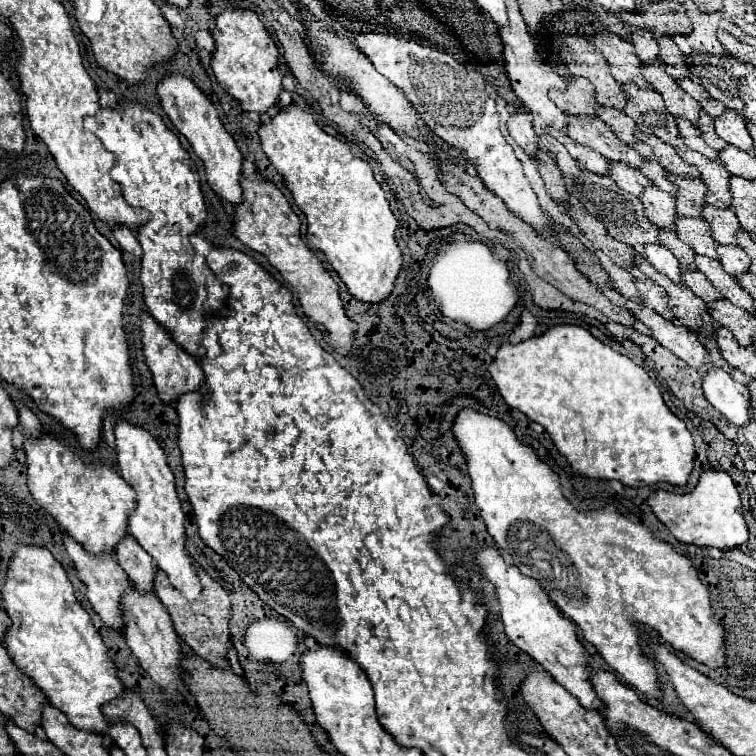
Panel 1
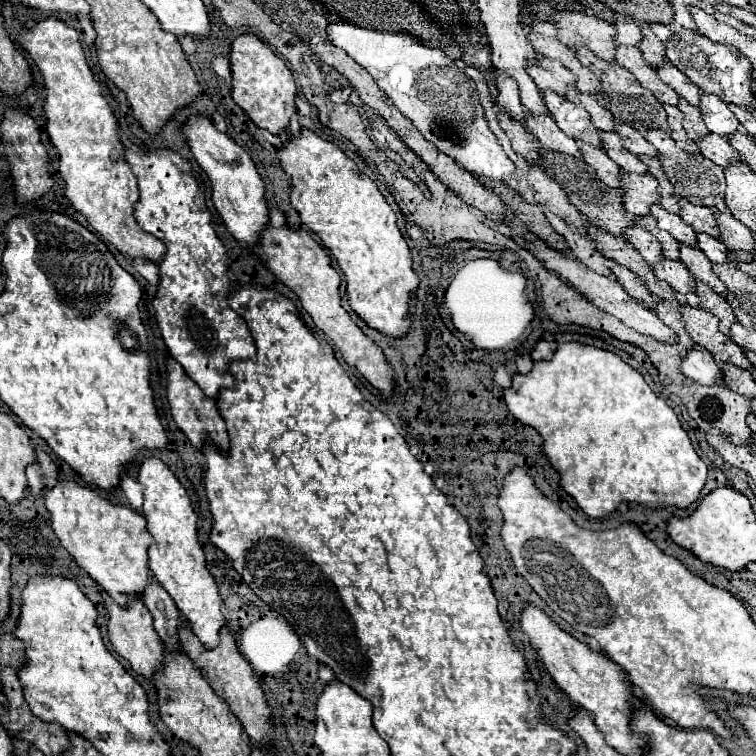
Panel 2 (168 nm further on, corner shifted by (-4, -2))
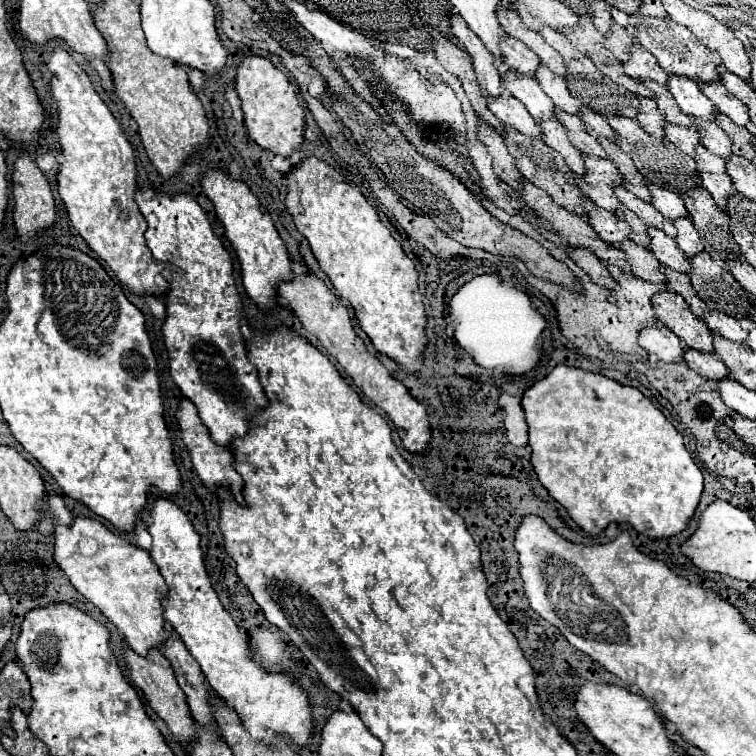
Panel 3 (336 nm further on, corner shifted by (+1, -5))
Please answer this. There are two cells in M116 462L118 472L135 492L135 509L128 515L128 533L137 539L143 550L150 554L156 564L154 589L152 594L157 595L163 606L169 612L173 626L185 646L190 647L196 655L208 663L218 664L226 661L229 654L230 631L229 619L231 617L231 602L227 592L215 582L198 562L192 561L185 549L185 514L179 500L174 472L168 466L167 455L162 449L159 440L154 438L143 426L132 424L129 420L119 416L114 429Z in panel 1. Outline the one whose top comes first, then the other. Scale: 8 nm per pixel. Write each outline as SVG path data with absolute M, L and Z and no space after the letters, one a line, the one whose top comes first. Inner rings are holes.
M119 416L114 429L118 472L135 492L135 509L128 515L128 533L137 539L143 550L150 554L154 564L167 573L172 587L178 588L190 605L200 602L201 585L185 549L185 514L179 500L174 472L168 466L167 455L159 440L143 426L132 424Z
M192 561L194 570L201 585L200 602L192 606L184 599L178 588L172 587L167 573L158 566L155 569L157 576L154 579L154 589L152 594L157 595L163 606L169 612L173 626L185 646L190 647L196 655L208 663L218 664L226 661L229 654L230 631L229 619L231 617L231 602L227 592L215 582L198 562Z

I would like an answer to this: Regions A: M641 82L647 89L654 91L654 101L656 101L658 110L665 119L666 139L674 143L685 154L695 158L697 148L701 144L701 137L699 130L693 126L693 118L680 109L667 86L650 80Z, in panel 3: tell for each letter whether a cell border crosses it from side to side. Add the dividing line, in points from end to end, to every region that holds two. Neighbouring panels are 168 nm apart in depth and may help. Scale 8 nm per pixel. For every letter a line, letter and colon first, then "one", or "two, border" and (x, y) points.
A: two, border (665, 122), (679, 125), (693, 127)

